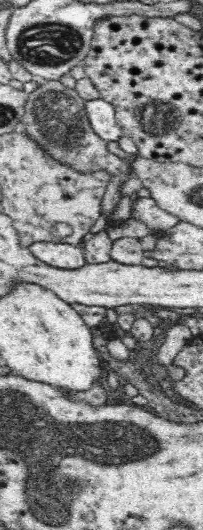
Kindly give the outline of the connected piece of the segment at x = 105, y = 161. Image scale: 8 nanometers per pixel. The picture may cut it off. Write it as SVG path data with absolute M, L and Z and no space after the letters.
M37 79L37 83L39 86L26 95L25 114L21 120L25 124L25 132L37 140L49 155L69 163L76 171L109 171L111 180L101 206L101 213L105 212L108 216L122 198L120 182L132 174L129 165L119 156L112 154L106 147L107 141L90 127L84 109L85 100L75 93L75 90L63 86L59 80Z

